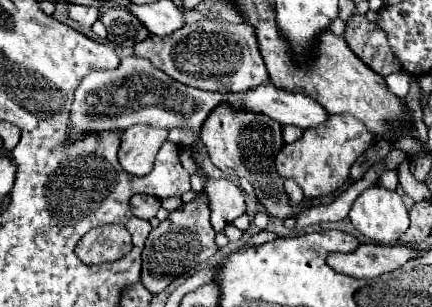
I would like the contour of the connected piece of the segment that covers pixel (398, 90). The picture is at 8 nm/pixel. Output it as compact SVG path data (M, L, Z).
M405 71L385 77L385 85L387 85L389 93L393 93L397 99L403 99L403 95L409 91L409 81L411 81L411 75Z

